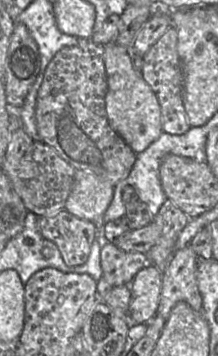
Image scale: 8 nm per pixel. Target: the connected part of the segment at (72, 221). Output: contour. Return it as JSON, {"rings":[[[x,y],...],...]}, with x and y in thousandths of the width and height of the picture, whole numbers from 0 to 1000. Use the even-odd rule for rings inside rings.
{"rings":[[[303,590],[179,610],[170,638],[197,669],[257,688],[317,750],[394,739],[450,649],[427,624],[335,607]]]}

